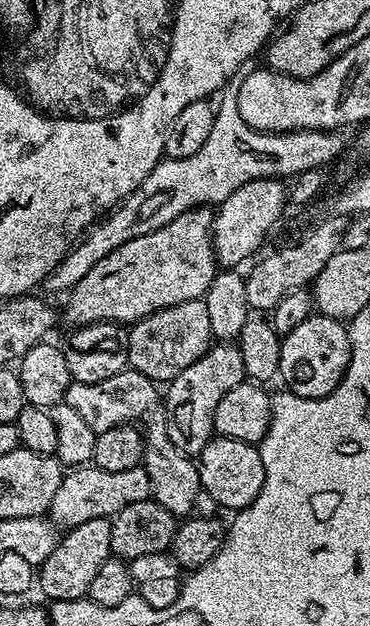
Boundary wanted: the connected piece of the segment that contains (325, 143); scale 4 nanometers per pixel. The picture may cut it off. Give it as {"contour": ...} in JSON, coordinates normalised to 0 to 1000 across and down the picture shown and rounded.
{"contour":[[[616,134],[605,137],[597,155],[589,158],[595,163],[586,163],[581,169],[576,206],[568,208],[565,224],[554,224],[554,232],[532,243],[522,243],[522,249],[500,249],[500,256],[454,251],[432,256],[414,268],[414,275],[403,275],[403,281],[392,281],[386,296],[370,299],[308,335],[270,348],[195,393],[189,403],[132,433],[127,442],[111,452],[114,462],[127,462],[138,470],[159,470],[168,463],[170,468],[189,466],[219,447],[219,441],[241,436],[241,428],[251,428],[251,422],[262,422],[262,415],[295,409],[295,403],[305,403],[305,396],[316,396],[370,377],[424,371],[424,364],[457,358],[457,351],[478,351],[478,345],[489,345],[489,339],[511,339],[532,329],[570,329],[573,326],[597,324],[622,310],[641,307],[641,300],[651,300],[651,294],[673,294],[684,288],[705,288],[708,284],[776,288],[800,278],[824,275],[835,268],[892,267],[892,259],[924,243],[924,219],[930,216],[914,208],[797,208],[776,212],[711,212],[686,208],[654,192],[651,181],[643,179],[641,173],[641,157],[643,136]]]}

